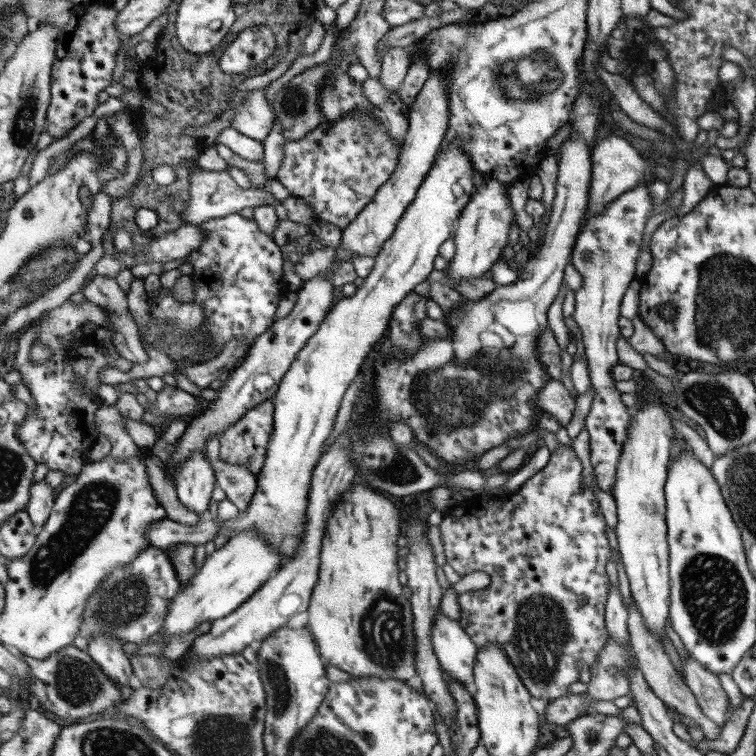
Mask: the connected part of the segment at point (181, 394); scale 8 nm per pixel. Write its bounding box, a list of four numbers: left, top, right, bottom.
[144,385,208,426]

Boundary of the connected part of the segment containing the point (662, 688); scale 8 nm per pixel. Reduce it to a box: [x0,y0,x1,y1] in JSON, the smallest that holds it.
[627,598,723,740]

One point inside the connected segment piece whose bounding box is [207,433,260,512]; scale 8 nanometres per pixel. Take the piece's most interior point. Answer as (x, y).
(239, 482)

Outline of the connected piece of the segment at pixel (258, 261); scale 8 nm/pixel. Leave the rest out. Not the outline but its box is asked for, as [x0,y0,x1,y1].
[190,213,291,353]

